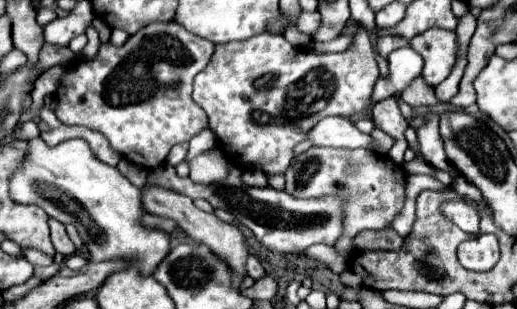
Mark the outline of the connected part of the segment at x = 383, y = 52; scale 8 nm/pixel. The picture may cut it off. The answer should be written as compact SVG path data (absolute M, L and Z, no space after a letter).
M383 36L383 38L377 40L377 52L379 52L379 56L387 58L389 52L393 52L397 48L403 48L407 44L409 44L409 40L405 40L405 38L399 38L399 36Z

